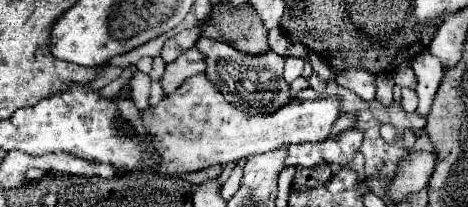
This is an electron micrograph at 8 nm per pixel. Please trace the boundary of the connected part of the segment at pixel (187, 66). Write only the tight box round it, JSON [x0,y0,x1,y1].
[161,47,207,95]

